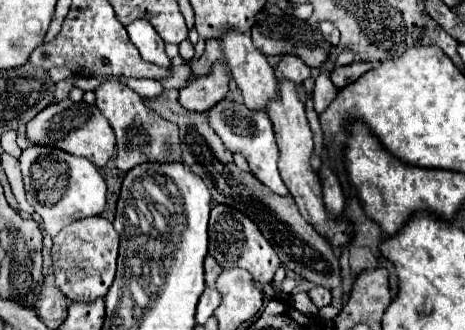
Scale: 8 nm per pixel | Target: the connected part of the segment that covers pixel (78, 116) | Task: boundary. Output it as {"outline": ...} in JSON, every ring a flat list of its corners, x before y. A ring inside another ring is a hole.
{"outline":[[64,99,60,103,50,105,48,109,40,111,28,125,26,125,26,135,30,143,36,145,50,145,56,149,62,149,70,155,80,155,86,157,88,161,94,163,94,167,104,167,112,153,114,153,114,133,104,115,96,105,88,105,84,101,74,103,72,99]]}

